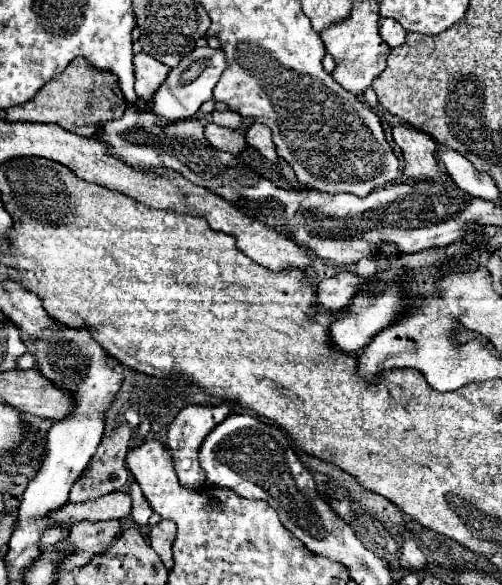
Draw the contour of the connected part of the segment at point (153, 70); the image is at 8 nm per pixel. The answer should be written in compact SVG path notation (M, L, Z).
M146 52L134 54L134 74L136 74L136 94L142 102L150 102L160 82L166 80L170 68L152 58Z

